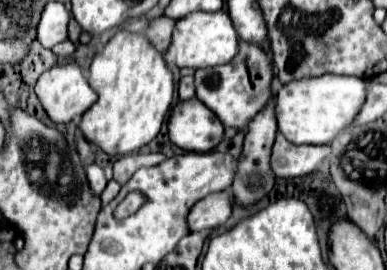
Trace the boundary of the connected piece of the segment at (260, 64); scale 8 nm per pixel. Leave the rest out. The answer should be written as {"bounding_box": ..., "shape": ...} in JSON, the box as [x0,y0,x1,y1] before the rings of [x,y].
{"bounding_box":[195,40,275,128],"shape":[[[241,40],[241,48],[239,54],[223,64],[223,66],[213,66],[213,68],[203,68],[195,72],[195,92],[197,98],[211,108],[217,118],[221,118],[223,126],[235,126],[235,128],[243,128],[269,100],[271,96],[271,78],[273,78],[275,70],[271,60],[267,58],[267,54],[255,46],[255,44],[247,44]]]}

